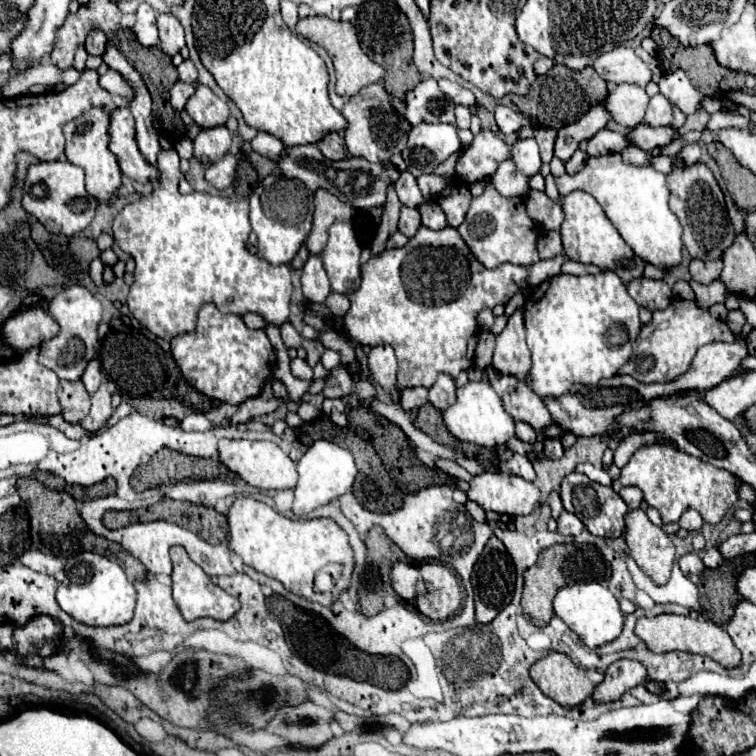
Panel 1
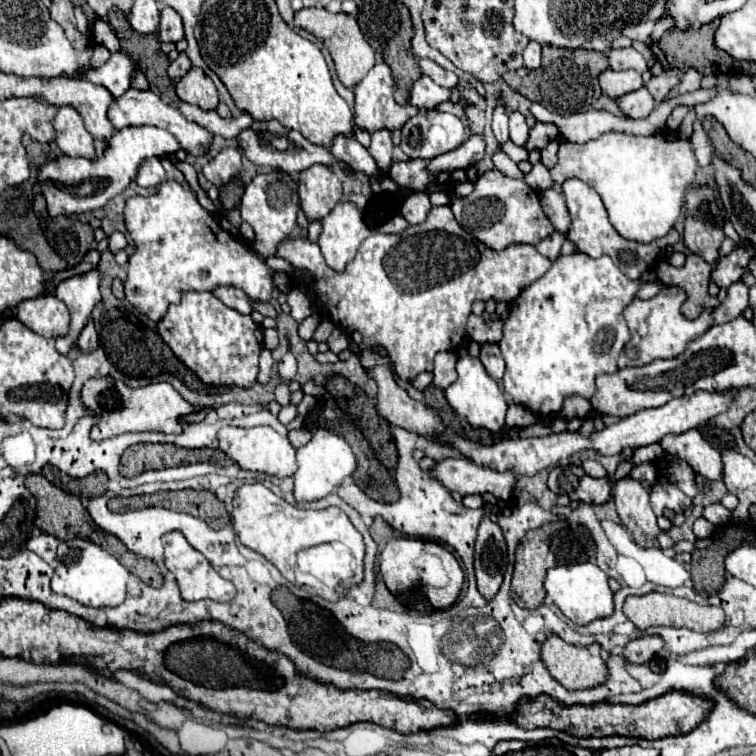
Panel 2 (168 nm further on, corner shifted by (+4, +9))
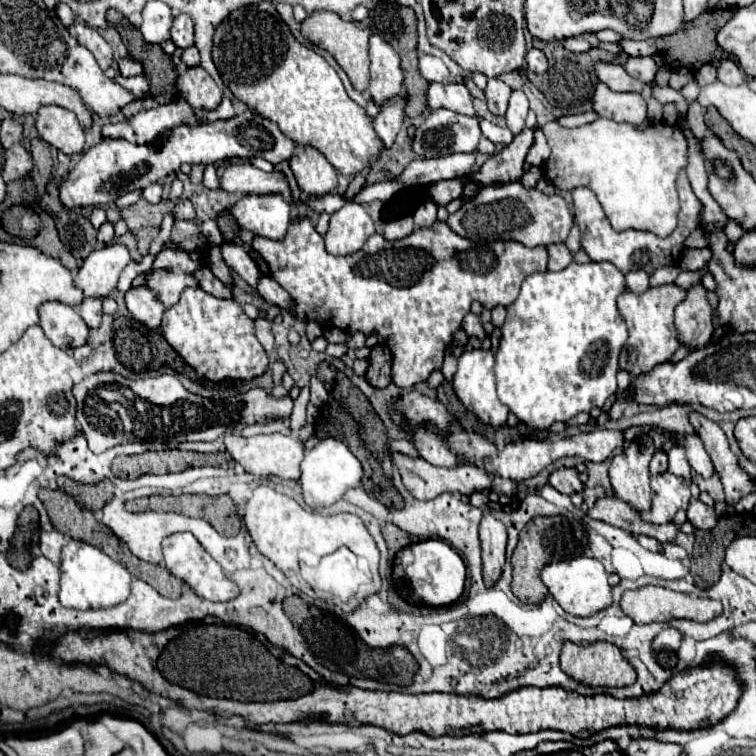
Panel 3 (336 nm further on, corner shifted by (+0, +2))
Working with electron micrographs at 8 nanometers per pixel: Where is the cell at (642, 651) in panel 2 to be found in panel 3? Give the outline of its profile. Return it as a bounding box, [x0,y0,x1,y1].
[654,627,682,651]

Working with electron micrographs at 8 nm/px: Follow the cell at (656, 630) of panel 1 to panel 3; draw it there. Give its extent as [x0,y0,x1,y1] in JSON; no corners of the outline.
[620,585,722,625]

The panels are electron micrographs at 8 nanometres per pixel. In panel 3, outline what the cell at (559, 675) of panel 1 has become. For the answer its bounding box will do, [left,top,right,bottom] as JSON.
[560,641,636,687]

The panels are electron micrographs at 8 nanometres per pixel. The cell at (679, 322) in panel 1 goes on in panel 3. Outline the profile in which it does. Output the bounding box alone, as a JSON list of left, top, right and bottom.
[618,283,684,375]

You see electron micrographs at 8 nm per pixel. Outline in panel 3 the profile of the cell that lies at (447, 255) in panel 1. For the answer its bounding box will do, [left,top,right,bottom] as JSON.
[252,217,548,389]

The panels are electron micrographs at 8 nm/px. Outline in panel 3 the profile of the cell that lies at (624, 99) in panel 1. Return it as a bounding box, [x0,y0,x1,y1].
[594,61,642,93]

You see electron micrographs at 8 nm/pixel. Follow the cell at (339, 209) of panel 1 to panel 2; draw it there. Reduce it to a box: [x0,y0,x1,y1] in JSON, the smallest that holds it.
[298,166,342,222]

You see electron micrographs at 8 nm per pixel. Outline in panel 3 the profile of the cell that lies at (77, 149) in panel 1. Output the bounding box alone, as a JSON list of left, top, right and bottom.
[34,105,84,155]

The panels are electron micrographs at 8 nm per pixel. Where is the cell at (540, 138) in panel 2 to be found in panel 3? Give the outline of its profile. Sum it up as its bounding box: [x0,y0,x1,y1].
[472,129,534,187]

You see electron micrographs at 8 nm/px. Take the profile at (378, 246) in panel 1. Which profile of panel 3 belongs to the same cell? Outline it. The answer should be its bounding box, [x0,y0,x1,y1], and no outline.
[374,97,408,147]

